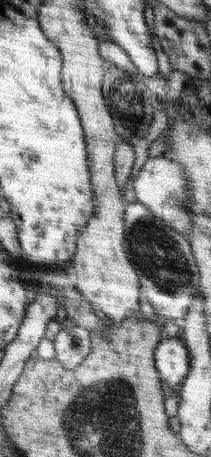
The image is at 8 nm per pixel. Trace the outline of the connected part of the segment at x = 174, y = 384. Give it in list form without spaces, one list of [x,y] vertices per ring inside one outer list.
[[[175,338],[162,339],[154,353],[154,364],[160,381],[168,392],[175,392],[182,385],[190,370],[190,353],[183,340]]]

